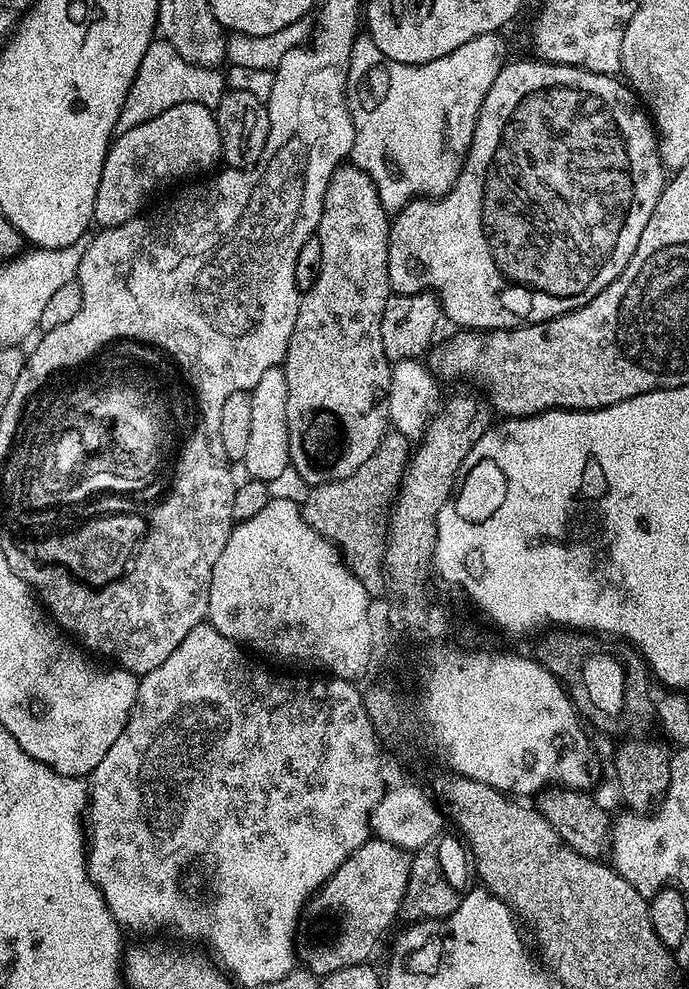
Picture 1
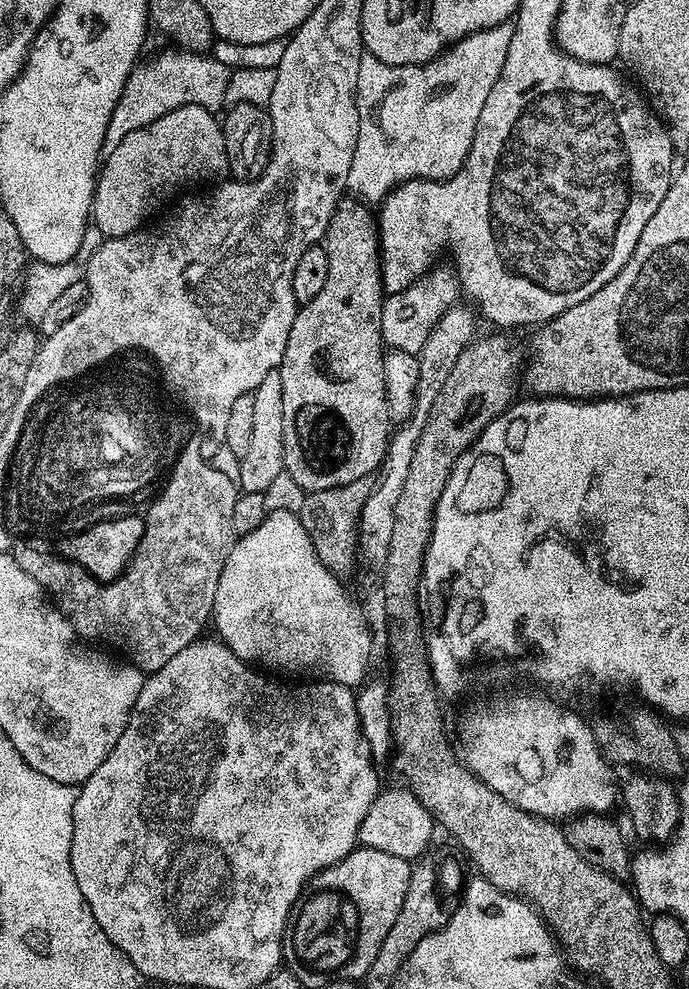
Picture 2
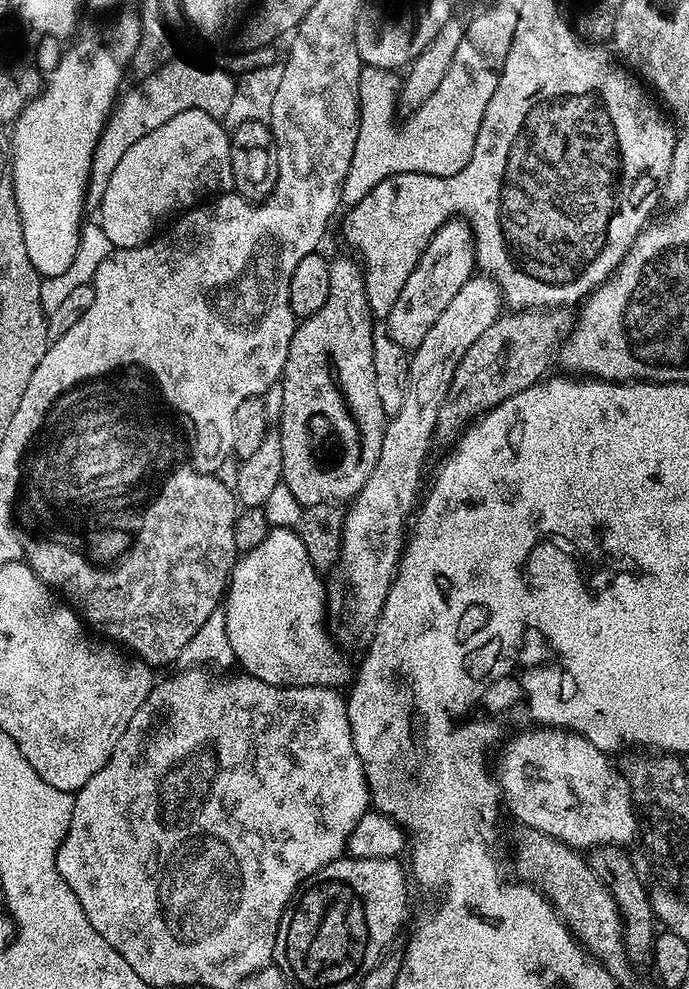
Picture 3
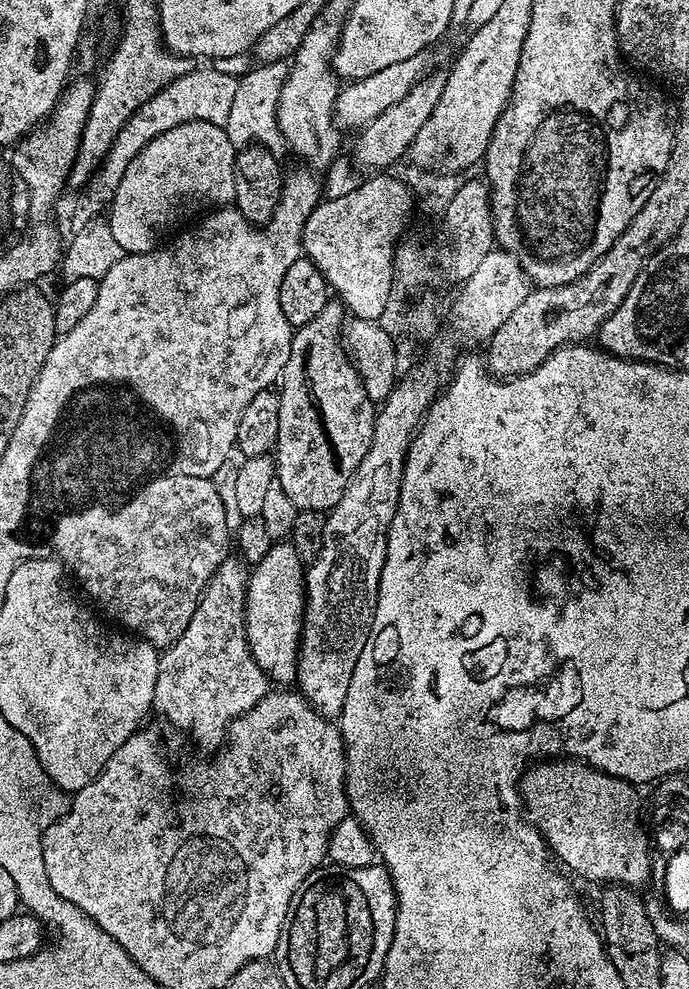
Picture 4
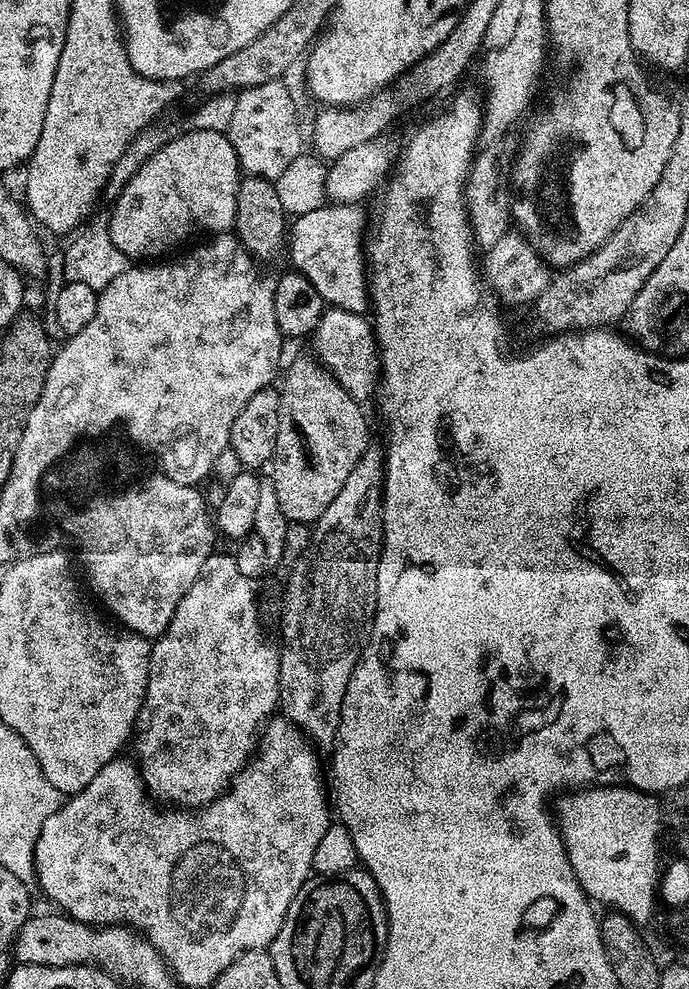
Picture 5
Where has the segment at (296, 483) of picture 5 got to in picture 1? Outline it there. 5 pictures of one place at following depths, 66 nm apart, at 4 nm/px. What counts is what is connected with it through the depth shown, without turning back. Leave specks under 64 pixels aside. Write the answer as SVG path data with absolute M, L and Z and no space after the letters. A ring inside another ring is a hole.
M348 162L337 168L330 178L330 186L326 186L326 198L322 206L322 218L316 227L315 238L322 246L321 272L311 289L305 291L300 298L298 322L294 322L294 334L290 334L288 349L284 355L283 369L286 376L286 430L289 432L289 462L290 467L298 470L302 478L310 486L325 484L346 478L378 450L385 432L389 431L388 422L388 391L392 377L392 364L382 346L382 310L386 306L388 297L393 295L392 283L388 277L388 229L390 227L389 213L380 205L376 183L361 172L355 164Z

